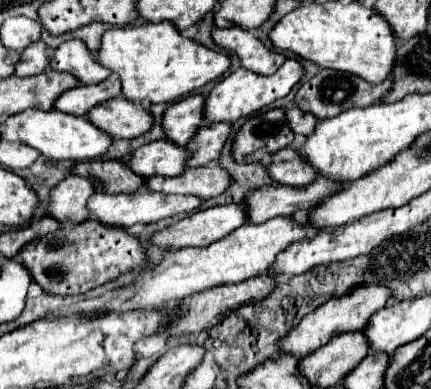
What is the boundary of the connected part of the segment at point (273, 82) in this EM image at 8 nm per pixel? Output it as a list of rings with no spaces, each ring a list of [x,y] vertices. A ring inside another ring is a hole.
[[[287,59],[271,77],[259,77],[251,71],[245,69],[237,69],[231,75],[227,75],[225,79],[221,79],[211,93],[207,95],[207,103],[203,107],[203,117],[207,121],[219,121],[219,123],[233,123],[241,117],[247,117],[251,111],[257,111],[265,105],[271,105],[273,101],[285,97],[295,83],[299,83],[299,79],[303,77],[303,67],[295,61],[295,59]]]

